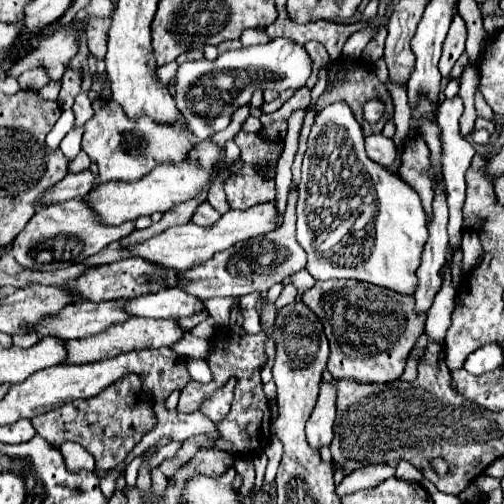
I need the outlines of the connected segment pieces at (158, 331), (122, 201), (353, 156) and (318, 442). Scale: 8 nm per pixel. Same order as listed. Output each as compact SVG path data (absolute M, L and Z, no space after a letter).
M131 317L125 323L117 323L117 327L109 327L109 331L101 331L101 335L89 335L85 339L69 341L69 359L65 365L81 365L89 361L101 361L109 357L117 357L135 349L153 349L153 347L169 347L183 337L183 331L177 327L173 319L139 319Z
M207 139L207 141L201 141L193 149L193 155L189 159L185 159L183 163L159 165L149 175L145 175L145 179L137 179L133 183L99 183L87 195L85 203L93 211L95 219L103 225L121 225L125 221L135 221L137 217L153 215L157 211L165 213L165 211L169 211L169 207L183 203L187 199L193 199L203 187L211 185L211 181L215 179L215 177L211 177L213 163L219 161L217 167L221 169L223 159L225 159L225 153Z
M347 103L325 107L315 117L299 183L297 243L307 253L305 269L317 281L357 279L413 295L425 239L427 217L413 187L365 155L361 125Z
M335 379L319 383L319 397L307 423L307 439L309 439L309 445L315 449L321 449L323 445L333 441L335 397L337 397L335 387L337 387Z

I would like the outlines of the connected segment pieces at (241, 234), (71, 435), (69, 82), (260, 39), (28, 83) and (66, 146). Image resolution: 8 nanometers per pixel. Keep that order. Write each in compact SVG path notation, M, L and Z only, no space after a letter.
M263 203L263 205L255 205L247 211L227 211L225 215L221 215L221 219L215 225L209 227L201 227L195 223L185 223L185 225L177 225L177 227L169 227L165 231L161 231L159 235L149 237L143 243L137 245L127 245L125 249L133 255L133 257L141 257L149 263L157 263L165 269L177 269L177 271L185 271L191 265L203 263L207 259L211 259L217 251L229 249L231 245L269 233L275 229L277 223L277 211L273 203Z
M139 375L117 379L117 383L105 389L107 391L101 391L101 395L95 395L91 399L75 399L45 415L37 415L31 419L31 423L37 435L55 447L65 441L83 445L95 457L97 469L109 473L127 457L127 453L141 441L141 437L157 425L157 419L153 411L153 395L141 389Z
M65 71L61 93L59 93L59 99L57 99L63 109L73 107L73 99L79 93L79 89L81 89L81 75L77 71Z
M245 29L243 35L241 35L241 43L243 45L261 45L261 43L267 43L271 37L265 35L265 33L259 33L255 29Z
M37 67L37 69L29 69L29 71L21 73L17 81L19 81L21 89L39 91L41 87L45 87L45 83L49 83L49 75L41 67Z
M75 127L69 131L63 141L61 141L61 151L65 151L67 159L75 159L77 153L81 151L81 137L83 137L83 127Z

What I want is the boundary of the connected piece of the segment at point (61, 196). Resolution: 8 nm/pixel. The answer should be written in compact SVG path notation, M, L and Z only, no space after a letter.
M89 169L79 171L79 173L71 173L63 181L59 181L51 191L45 193L43 205L51 205L57 201L75 199L75 197L85 197L93 187L95 187L95 175Z

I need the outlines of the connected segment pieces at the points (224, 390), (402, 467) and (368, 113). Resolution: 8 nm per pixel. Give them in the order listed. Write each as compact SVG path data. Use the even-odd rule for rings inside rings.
M227 383L221 389L213 391L209 397L205 397L201 401L201 413L207 415L213 423L219 423L227 413L229 413L229 405L233 399L233 387Z
M399 461L397 463L397 471L395 471L395 477L401 479L401 481L409 481L409 483L419 483L423 479L423 475L409 463L405 461Z
M371 99L371 101L367 101L365 107L363 107L363 119L365 119L367 123L377 123L377 121L381 119L383 111L385 111L385 103L383 103L381 99Z

